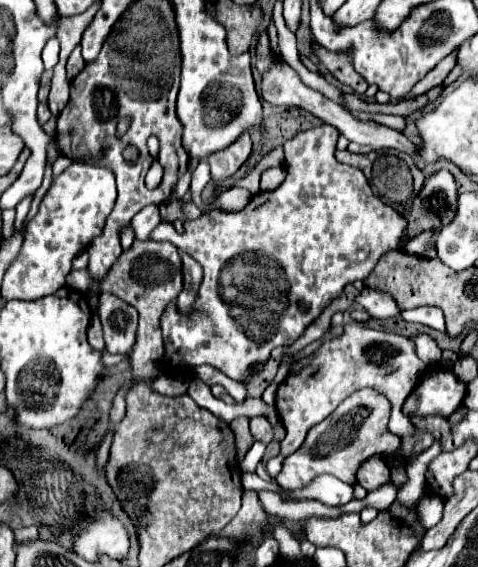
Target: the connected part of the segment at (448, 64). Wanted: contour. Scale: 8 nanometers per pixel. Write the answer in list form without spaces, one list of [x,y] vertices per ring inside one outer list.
[[[454,49],[452,55],[444,57],[444,61],[440,61],[440,65],[436,65],[436,69],[432,69],[432,71],[412,89],[412,93],[410,93],[408,97],[420,95],[420,93],[424,93],[424,91],[428,91],[428,89],[440,85],[440,83],[446,79],[446,75],[454,69],[454,65],[456,65],[456,53],[458,53],[458,49]]]

